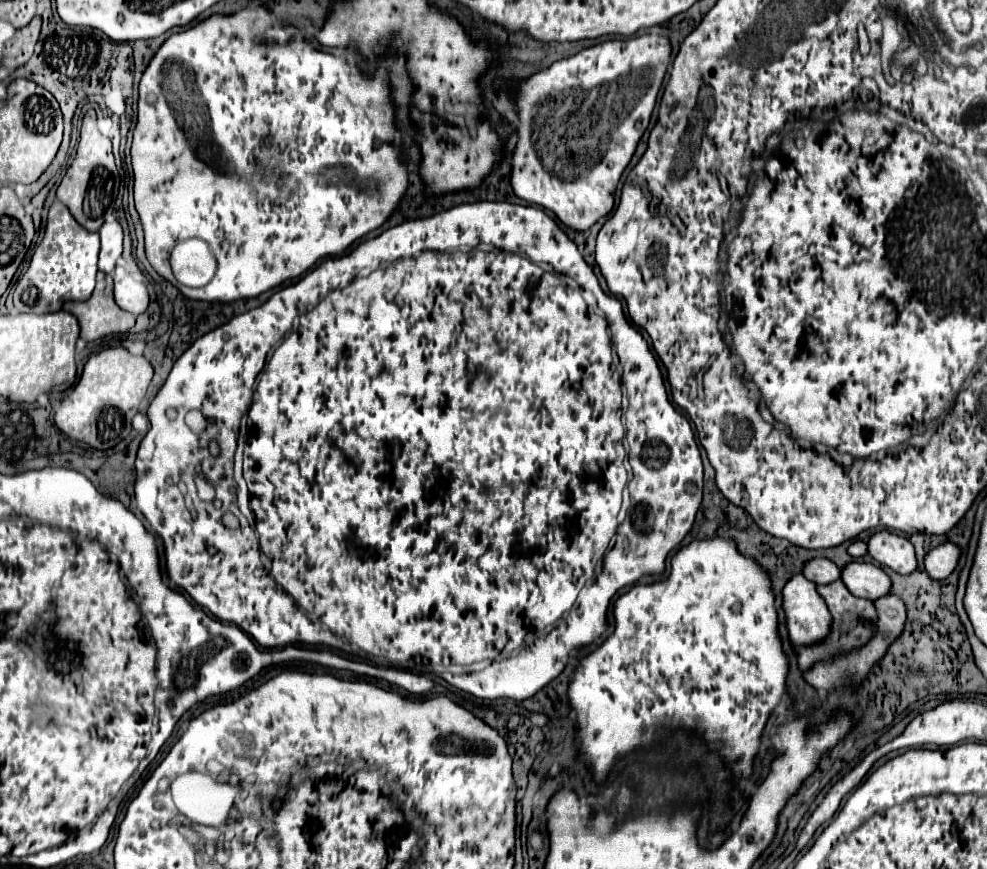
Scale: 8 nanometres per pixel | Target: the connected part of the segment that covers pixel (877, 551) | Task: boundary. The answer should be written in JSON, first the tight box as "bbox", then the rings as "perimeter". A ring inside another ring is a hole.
{"bbox":[869,531,917,575],"perimeter":[[[879,531],[869,539],[869,555],[879,565],[889,567],[899,575],[909,575],[917,569],[913,543],[907,537],[891,531]]]}

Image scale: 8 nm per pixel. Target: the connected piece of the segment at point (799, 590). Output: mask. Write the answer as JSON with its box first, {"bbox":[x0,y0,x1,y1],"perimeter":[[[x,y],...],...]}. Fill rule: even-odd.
{"bbox":[783,575,831,645],"perimeter":[[[795,575],[783,589],[783,609],[789,637],[795,645],[821,643],[831,631],[831,613],[817,593],[817,585]]]}

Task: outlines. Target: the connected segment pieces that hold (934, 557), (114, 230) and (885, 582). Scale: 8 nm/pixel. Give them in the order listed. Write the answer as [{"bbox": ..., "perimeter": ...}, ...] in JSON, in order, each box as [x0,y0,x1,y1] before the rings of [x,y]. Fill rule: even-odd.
[{"bbox":[925,541,961,579],"perimeter":[[[951,541],[929,551],[925,555],[925,569],[927,569],[929,577],[931,579],[947,579],[953,573],[953,569],[957,567],[959,555],[961,555],[961,549]]]},{"bbox":[99,219,123,273],"perimeter":[[[107,219],[99,229],[99,235],[101,235],[99,271],[111,273],[123,251],[123,229],[117,219]]]},{"bbox":[841,561,891,601],"perimeter":[[[859,561],[849,563],[843,569],[841,581],[855,597],[863,597],[869,601],[877,601],[879,597],[885,597],[891,591],[889,575],[873,563],[859,563]]]}]

